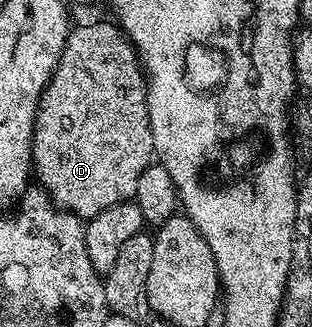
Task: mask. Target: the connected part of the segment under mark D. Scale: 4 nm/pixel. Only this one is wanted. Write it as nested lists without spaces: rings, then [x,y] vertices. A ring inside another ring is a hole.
[[[109,22],[86,23],[83,27],[75,26],[71,30],[69,37],[66,38],[64,49],[60,53],[60,61],[40,97],[38,115],[34,118],[34,140],[30,157],[37,186],[44,188],[50,194],[51,201],[61,211],[70,211],[83,221],[96,217],[96,213],[104,213],[104,209],[112,209],[112,205],[131,202],[136,193],[136,184],[140,182],[140,173],[144,173],[144,169],[148,169],[155,158],[152,129],[148,121],[148,105],[146,104],[146,77],[138,62],[138,53],[117,22]]]

